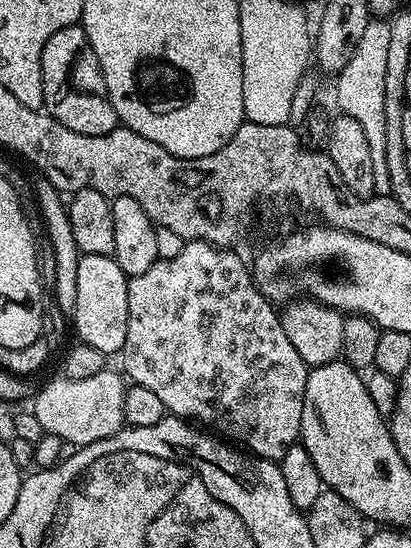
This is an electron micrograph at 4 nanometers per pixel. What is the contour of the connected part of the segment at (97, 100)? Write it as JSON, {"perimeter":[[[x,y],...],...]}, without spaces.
{"perimeter":[[[80,25],[58,29],[58,33],[54,33],[50,41],[46,41],[46,49],[42,49],[43,110],[54,121],[66,125],[66,129],[74,129],[74,133],[86,133],[86,137],[102,137],[118,126],[112,102],[103,94],[87,95],[84,91],[72,88],[72,66],[75,65],[80,50],[85,50],[85,47],[84,29]]]}

